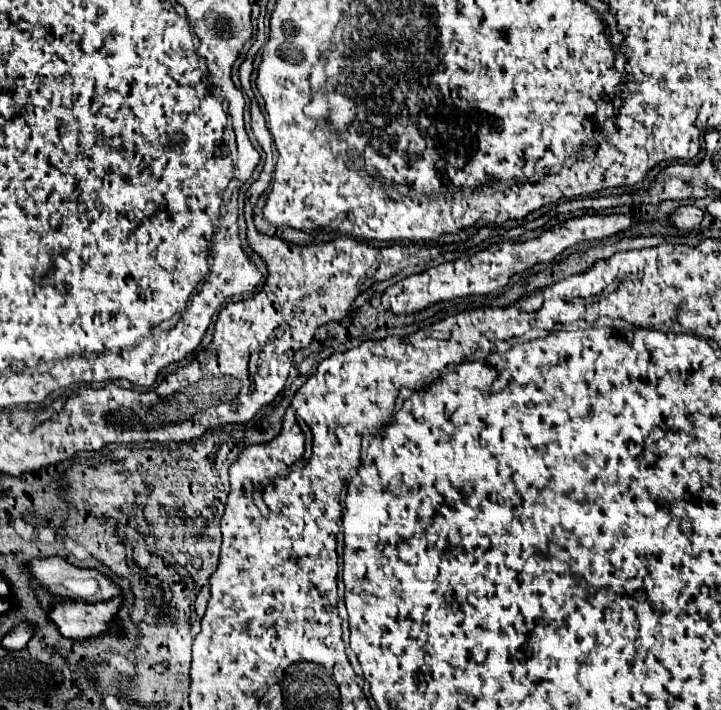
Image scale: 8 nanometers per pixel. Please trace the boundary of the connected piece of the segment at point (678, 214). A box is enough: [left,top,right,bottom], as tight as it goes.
[670,205,704,231]

